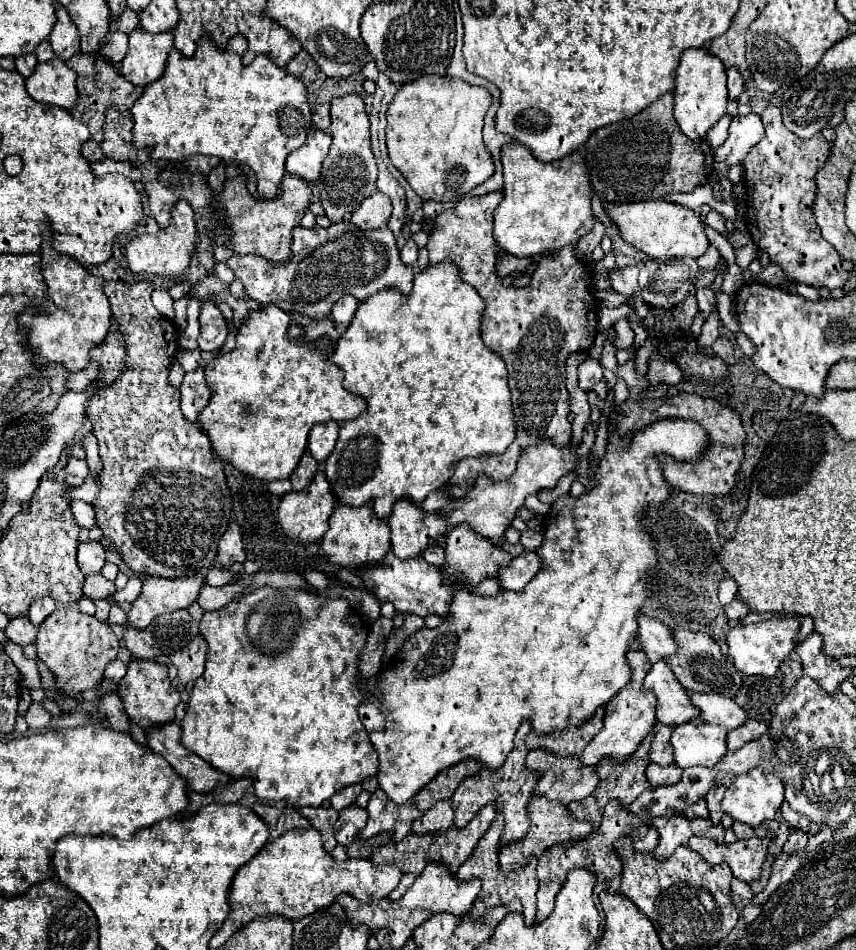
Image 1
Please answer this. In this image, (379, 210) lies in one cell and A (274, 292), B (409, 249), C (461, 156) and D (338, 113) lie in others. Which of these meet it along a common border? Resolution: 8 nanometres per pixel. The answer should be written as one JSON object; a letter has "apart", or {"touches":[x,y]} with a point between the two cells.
{"A":{"touches":[365,229]},"B":"apart","C":"apart","D":{"touches":[361,204]}}

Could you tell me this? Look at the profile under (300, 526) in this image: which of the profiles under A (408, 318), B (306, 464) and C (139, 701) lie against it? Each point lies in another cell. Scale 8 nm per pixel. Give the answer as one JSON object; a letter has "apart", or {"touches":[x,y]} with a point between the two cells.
{"A":{"touches":[329,485]},"B":{"touches":[309,482]},"C":"apart"}

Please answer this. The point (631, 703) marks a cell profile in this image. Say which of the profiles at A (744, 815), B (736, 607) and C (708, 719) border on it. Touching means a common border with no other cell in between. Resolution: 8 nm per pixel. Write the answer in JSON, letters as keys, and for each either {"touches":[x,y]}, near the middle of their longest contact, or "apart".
{"A":"apart","B":"apart","C":"apart"}

